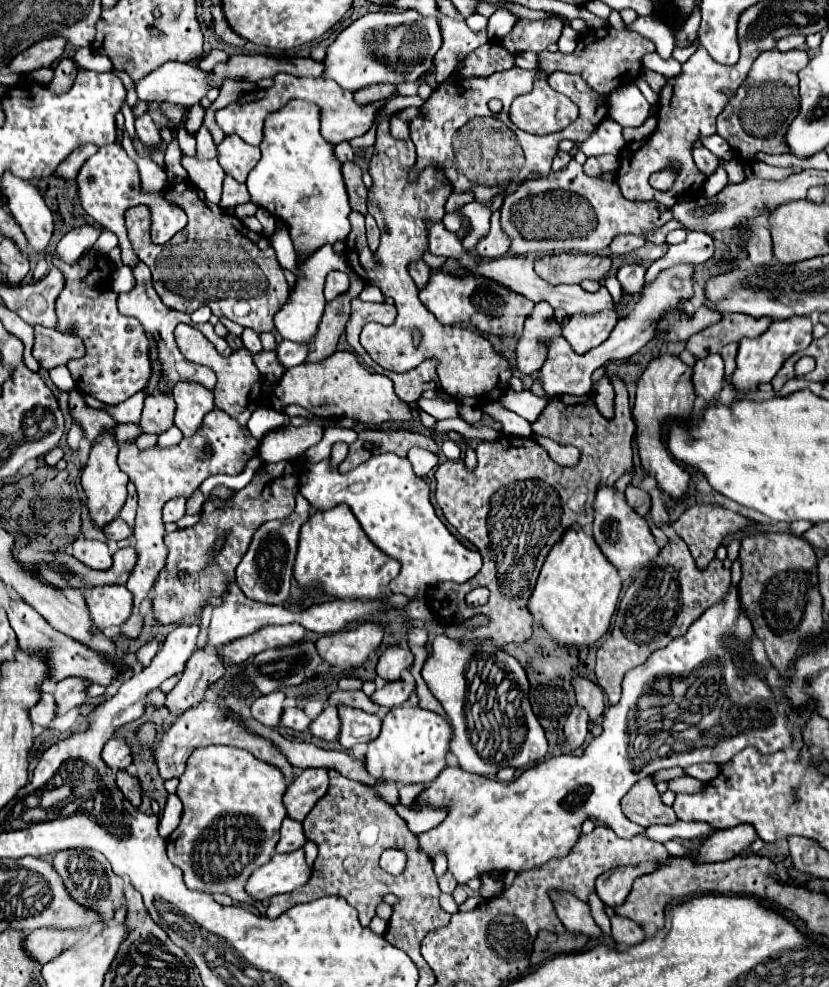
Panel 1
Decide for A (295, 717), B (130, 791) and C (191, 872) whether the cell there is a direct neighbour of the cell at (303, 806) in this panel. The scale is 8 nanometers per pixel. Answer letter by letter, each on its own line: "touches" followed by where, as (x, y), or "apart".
A: apart
B: apart
C: touches (283, 797)

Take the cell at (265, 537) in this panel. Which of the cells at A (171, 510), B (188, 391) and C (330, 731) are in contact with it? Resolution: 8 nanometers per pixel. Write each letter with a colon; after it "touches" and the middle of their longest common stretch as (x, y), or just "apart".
A: apart
B: apart
C: apart

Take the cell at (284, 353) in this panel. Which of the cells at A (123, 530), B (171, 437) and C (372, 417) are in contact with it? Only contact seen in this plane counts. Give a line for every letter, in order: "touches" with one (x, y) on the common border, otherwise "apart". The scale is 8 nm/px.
A: apart
B: apart
C: touches (296, 366)

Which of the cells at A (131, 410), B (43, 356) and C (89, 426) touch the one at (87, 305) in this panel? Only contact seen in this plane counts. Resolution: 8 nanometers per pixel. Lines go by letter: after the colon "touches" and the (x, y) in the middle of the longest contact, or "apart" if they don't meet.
A: touches (110, 404)
B: touches (83, 344)
C: touches (79, 391)

